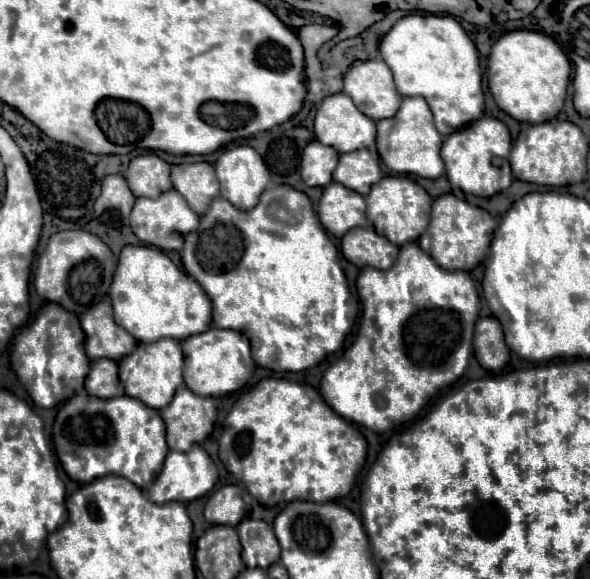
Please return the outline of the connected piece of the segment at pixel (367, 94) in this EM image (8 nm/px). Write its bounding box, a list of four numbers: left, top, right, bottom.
[343,60,401,120]

